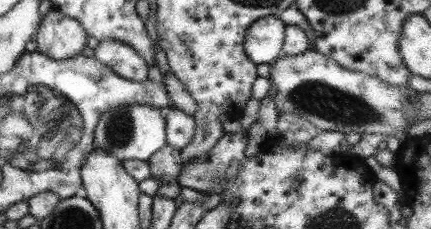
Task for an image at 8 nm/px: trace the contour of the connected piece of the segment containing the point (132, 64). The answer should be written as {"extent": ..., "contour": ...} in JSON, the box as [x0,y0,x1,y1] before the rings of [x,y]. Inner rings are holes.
{"extent":[93,41,148,82],"contour":[[[99,41],[93,57],[115,75],[133,82],[146,80],[148,68],[129,45],[119,41]]]}

